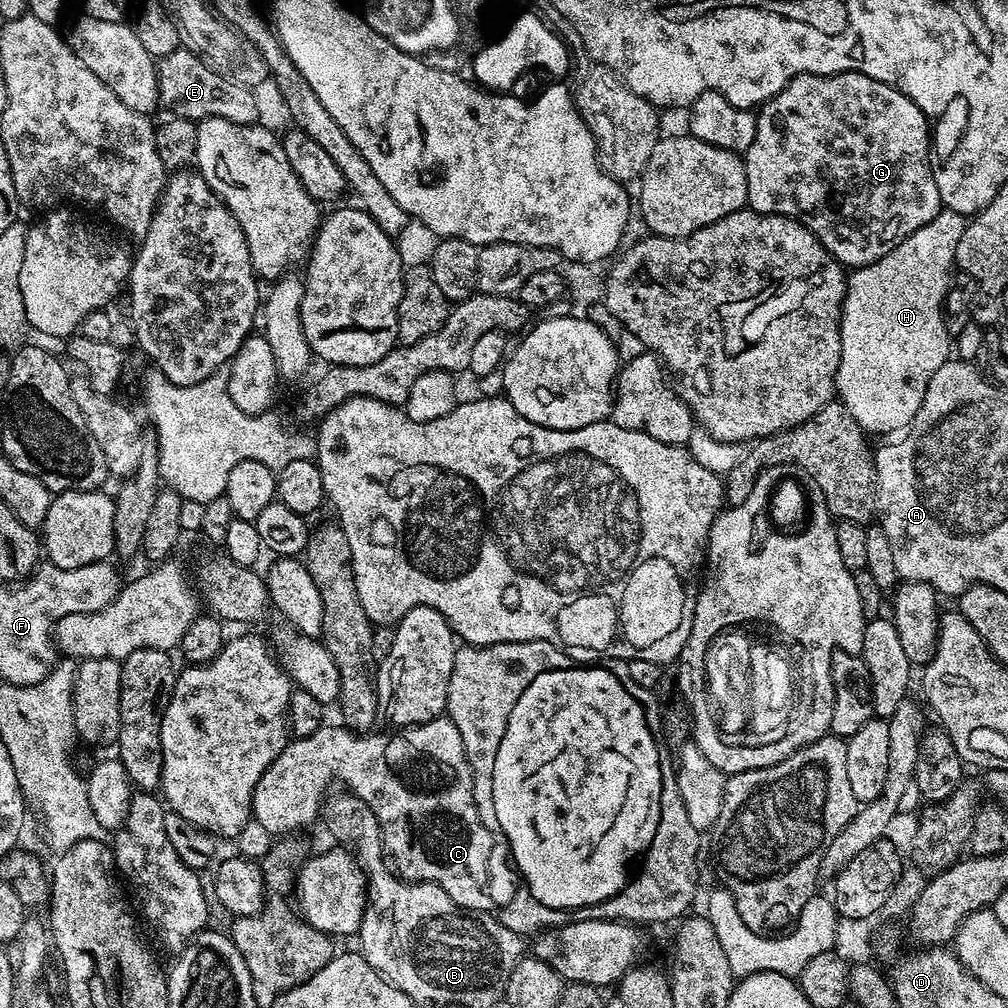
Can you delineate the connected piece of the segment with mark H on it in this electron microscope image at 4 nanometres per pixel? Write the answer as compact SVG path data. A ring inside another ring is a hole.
M944 208L886 258L857 268L847 277L836 390L839 403L850 410L865 433L903 433L926 398L930 378L950 359L949 345L944 345L950 340L944 329L944 295L965 223L965 216Z

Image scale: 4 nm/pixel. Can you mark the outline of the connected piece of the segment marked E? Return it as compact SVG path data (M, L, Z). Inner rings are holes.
M177 50L163 57L156 69L156 81L160 91L159 103L163 107L165 104L173 117L195 122L206 118L226 118L226 122L239 124L255 124L261 119L260 104L249 85L220 75L191 50Z

